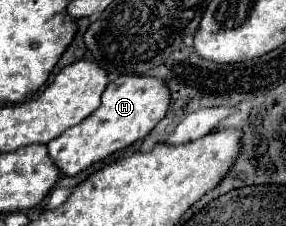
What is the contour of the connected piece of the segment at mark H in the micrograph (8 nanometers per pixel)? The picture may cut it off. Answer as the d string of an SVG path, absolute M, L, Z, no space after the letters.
M120 76L106 86L102 104L96 112L46 144L48 156L58 166L62 176L76 176L92 164L144 138L164 118L168 104L170 92L164 82L146 76Z

